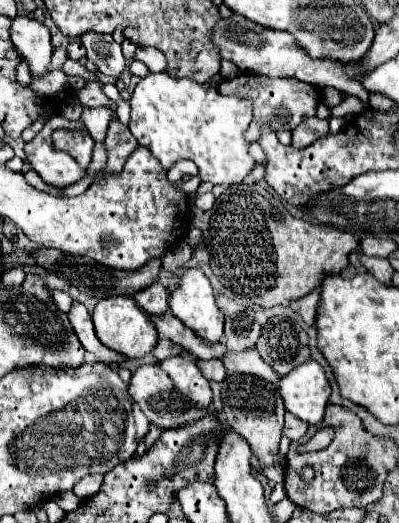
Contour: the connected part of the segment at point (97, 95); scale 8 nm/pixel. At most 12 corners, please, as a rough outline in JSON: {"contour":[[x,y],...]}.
{"contour":[[87,82],[79,90],[81,106],[111,108],[101,82]]}

